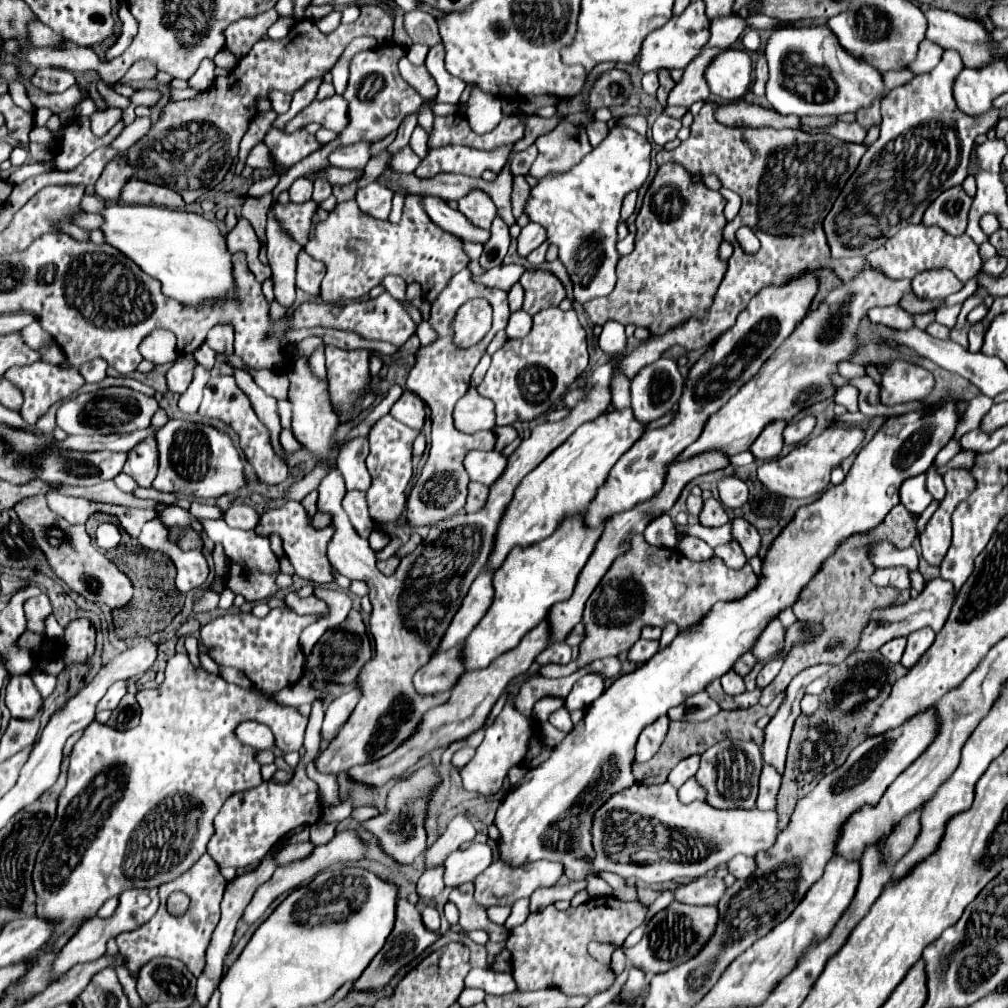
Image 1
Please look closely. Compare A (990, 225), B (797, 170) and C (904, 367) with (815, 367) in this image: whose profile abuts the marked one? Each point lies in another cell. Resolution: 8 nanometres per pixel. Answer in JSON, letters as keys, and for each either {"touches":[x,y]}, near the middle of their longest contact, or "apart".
{"A":"apart","B":{"touches":[856,276]},"C":"apart"}

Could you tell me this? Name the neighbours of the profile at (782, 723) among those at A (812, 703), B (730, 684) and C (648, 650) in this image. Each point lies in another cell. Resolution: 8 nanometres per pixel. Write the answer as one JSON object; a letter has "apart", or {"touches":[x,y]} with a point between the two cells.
{"A":{"touches":[800,704]},"B":"apart","C":"apart"}

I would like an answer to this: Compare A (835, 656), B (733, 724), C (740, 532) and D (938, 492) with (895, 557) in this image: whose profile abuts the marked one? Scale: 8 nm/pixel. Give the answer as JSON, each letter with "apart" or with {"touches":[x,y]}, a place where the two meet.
{"A":{"touches":[890,543]},"B":"apart","C":"apart","D":"apart"}

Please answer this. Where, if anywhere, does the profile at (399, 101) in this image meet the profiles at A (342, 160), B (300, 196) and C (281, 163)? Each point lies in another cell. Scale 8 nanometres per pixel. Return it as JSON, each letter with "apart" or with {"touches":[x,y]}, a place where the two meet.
{"A":{"touches":[344,146]},"B":{"touches":[295,179]},"C":{"touches":[301,159]}}

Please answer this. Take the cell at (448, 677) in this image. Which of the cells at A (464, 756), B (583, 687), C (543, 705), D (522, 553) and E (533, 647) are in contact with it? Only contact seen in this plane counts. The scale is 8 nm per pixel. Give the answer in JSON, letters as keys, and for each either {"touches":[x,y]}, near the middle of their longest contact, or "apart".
{"A":"apart","B":"apart","C":"apart","D":{"touches":[460,660]},"E":{"touches":[456,682]}}

